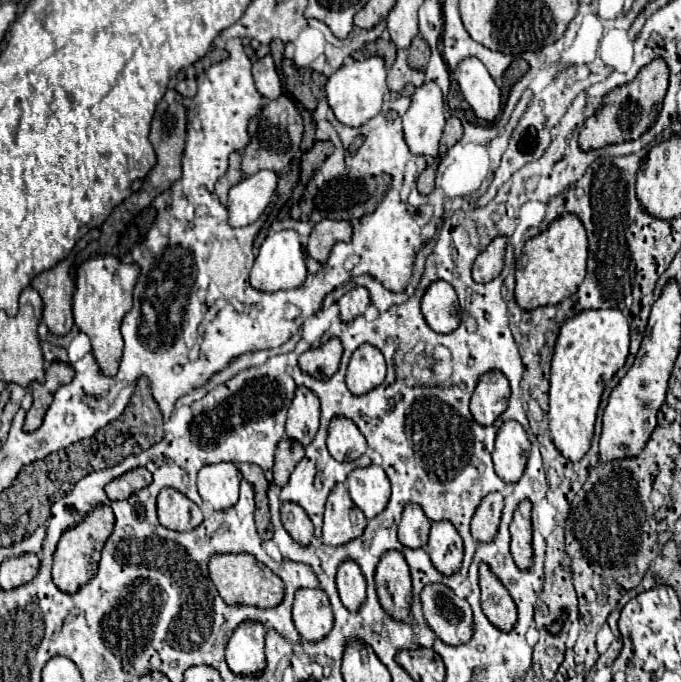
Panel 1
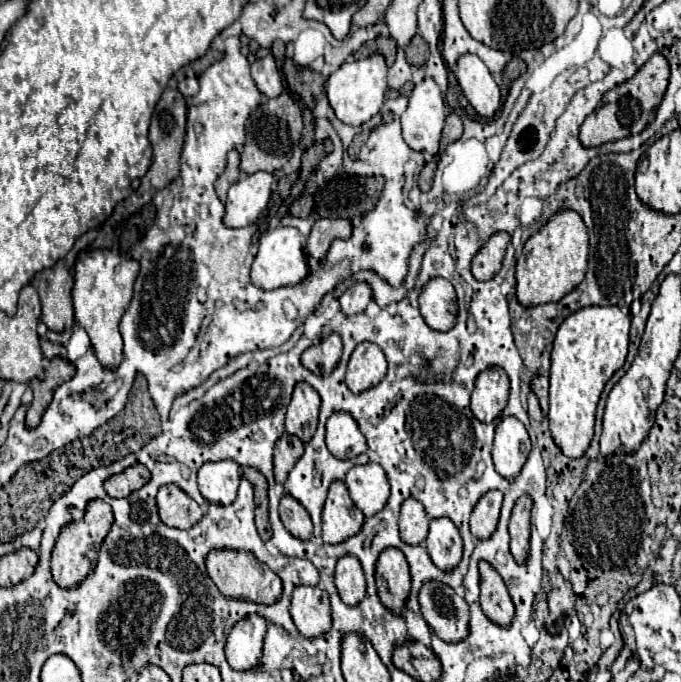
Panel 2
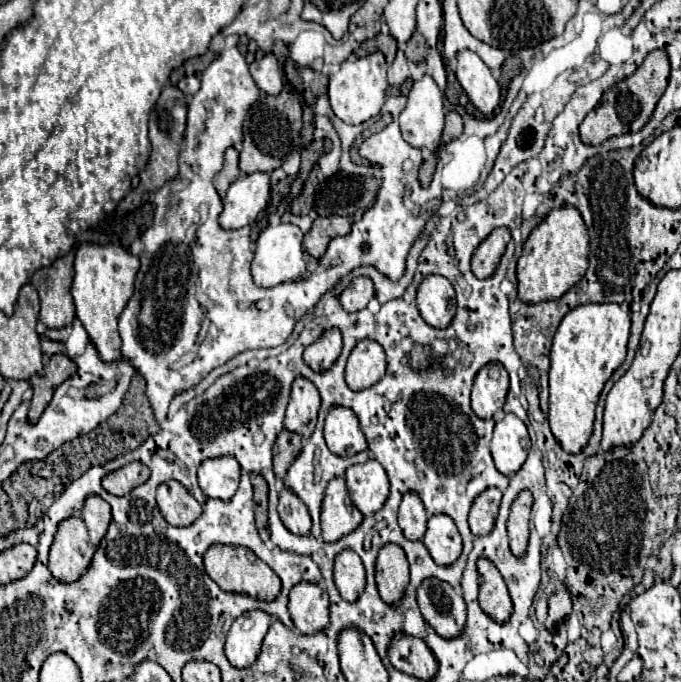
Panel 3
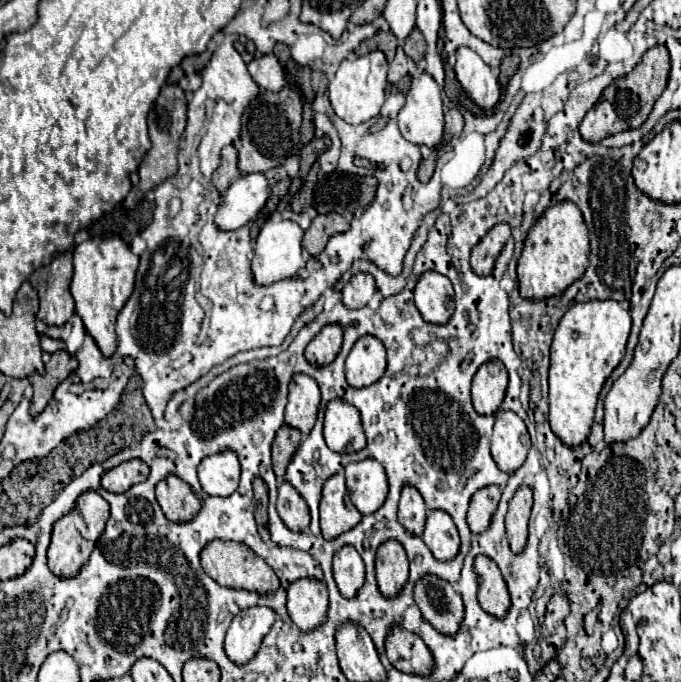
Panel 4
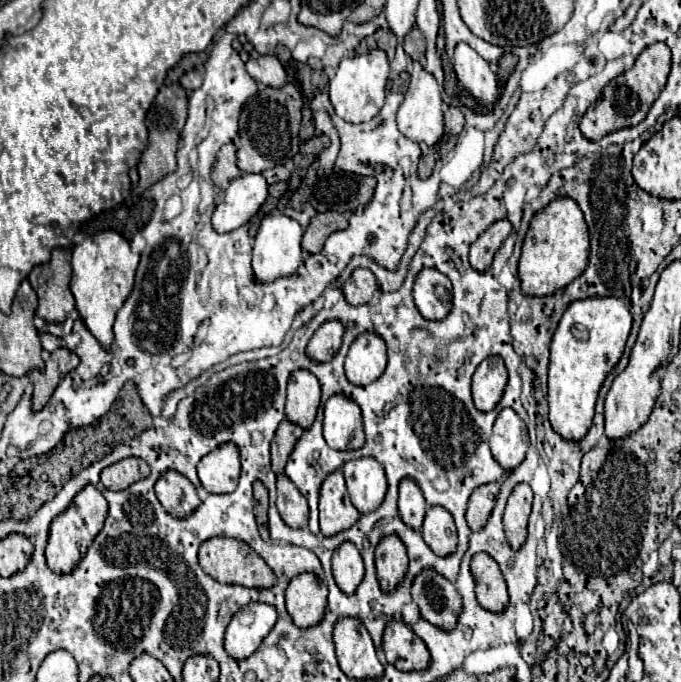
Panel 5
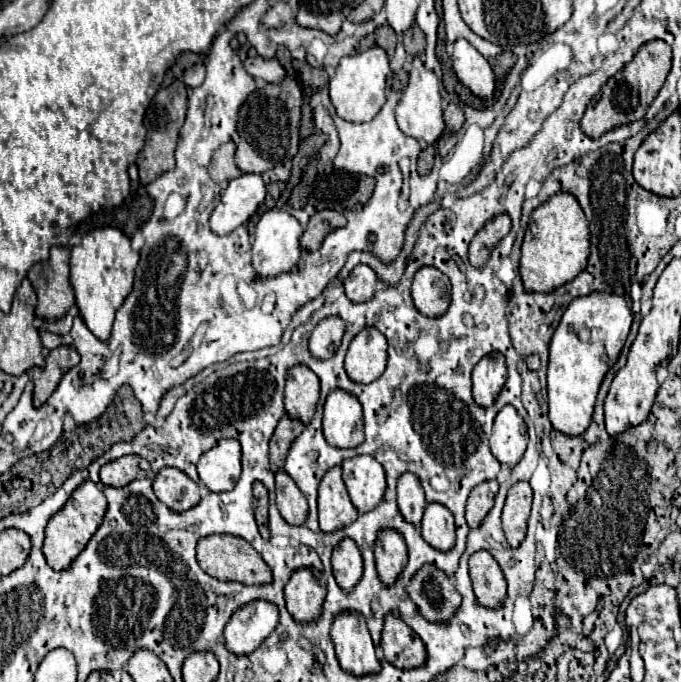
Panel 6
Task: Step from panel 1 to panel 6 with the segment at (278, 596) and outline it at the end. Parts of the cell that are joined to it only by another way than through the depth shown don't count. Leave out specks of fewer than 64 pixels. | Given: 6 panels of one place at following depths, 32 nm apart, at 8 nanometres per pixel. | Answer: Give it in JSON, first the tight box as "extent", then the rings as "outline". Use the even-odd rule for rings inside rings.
{"extent":[196,534,272,584],"outline":[[[228,534],[206,536],[198,542],[196,556],[200,568],[218,580],[236,580],[240,584],[272,584],[272,570],[262,560],[262,556],[242,538]]]}

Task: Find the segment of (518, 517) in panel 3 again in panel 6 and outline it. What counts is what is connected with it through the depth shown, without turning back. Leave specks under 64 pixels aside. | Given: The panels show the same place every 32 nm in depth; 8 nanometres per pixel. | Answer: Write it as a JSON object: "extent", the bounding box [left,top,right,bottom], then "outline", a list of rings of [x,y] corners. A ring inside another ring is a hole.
{"extent":[502,482,532,548],"outline":[[[518,482],[510,488],[504,510],[502,510],[502,526],[512,548],[518,548],[526,536],[526,520],[530,516],[532,504],[532,488],[528,482]]]}

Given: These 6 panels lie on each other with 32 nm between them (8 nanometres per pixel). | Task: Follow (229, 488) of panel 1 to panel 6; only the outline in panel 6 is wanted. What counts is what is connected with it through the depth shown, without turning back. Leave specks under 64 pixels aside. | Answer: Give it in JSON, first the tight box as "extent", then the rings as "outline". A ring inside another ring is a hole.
{"extent":[198,440,240,492],"outline":[[[220,440],[212,450],[202,454],[198,476],[210,492],[230,492],[240,478],[240,444]]]}

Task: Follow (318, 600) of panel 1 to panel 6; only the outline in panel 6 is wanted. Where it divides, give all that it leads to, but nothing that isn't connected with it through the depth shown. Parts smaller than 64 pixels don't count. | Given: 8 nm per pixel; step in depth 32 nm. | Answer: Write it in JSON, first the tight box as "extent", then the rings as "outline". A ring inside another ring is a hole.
{"extent":[284,570,326,624],"outline":[[[298,570],[284,588],[286,606],[298,624],[310,624],[324,606],[326,580],[314,570]]]}

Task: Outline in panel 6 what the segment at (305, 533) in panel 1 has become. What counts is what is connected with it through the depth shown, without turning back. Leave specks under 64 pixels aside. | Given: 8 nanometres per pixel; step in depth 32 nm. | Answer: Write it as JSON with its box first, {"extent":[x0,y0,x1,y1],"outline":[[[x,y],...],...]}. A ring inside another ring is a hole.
{"extent":[276,472,308,526],"outline":[[[276,472],[276,506],[280,516],[292,526],[304,526],[308,518],[306,496],[298,490],[294,480],[284,472]]]}

